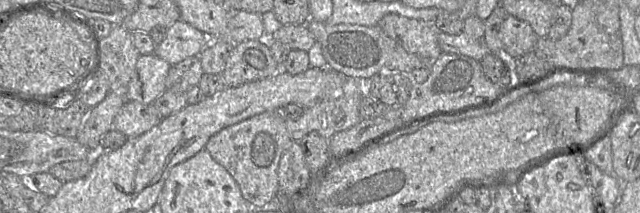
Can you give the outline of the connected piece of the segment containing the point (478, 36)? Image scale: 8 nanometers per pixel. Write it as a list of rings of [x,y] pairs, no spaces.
[[[470,16],[463,21],[463,28],[457,35],[437,33],[442,53],[458,54],[481,61],[489,49],[484,39],[484,20]]]

